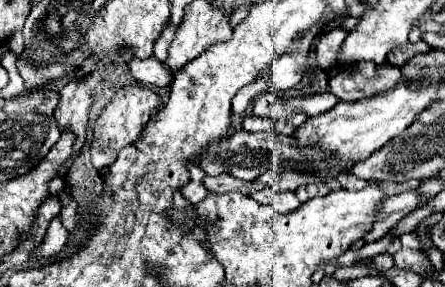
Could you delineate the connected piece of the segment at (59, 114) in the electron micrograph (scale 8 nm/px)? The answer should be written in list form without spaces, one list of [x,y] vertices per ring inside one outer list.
[[[97,62],[97,70],[91,76],[87,76],[83,82],[77,84],[69,82],[59,92],[61,98],[53,110],[53,116],[61,132],[69,128],[75,134],[73,150],[81,150],[81,146],[85,144],[85,126],[89,120],[89,108],[93,104],[91,90],[97,88],[101,80],[101,70],[103,70],[103,62]]]

